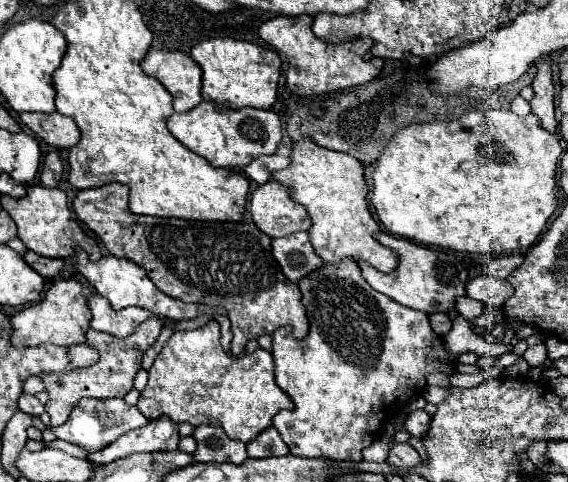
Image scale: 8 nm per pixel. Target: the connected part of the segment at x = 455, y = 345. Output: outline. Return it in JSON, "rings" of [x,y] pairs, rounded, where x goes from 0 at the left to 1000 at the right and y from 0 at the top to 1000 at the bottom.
{"rings":[[[806,656],[796,668],[796,685],[782,697],[782,718],[796,739],[810,739],[817,730],[838,730],[838,739],[880,739],[887,730],[901,730],[901,718],[859,718],[817,656]]]}

